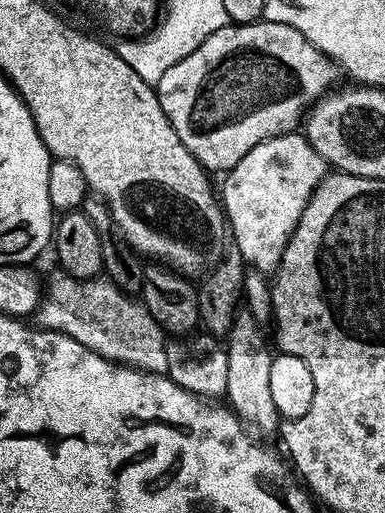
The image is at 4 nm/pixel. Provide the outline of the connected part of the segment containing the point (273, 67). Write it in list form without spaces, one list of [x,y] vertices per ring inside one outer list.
[[[259,21],[217,29],[198,49],[172,65],[156,90],[160,109],[164,109],[164,117],[168,117],[172,129],[176,129],[176,137],[184,141],[184,149],[188,149],[207,172],[225,173],[233,169],[248,149],[256,149],[265,139],[293,132],[297,128],[294,126],[303,122],[306,112],[337,84],[334,82],[338,75],[338,64],[316,49],[304,33],[288,25]]]

